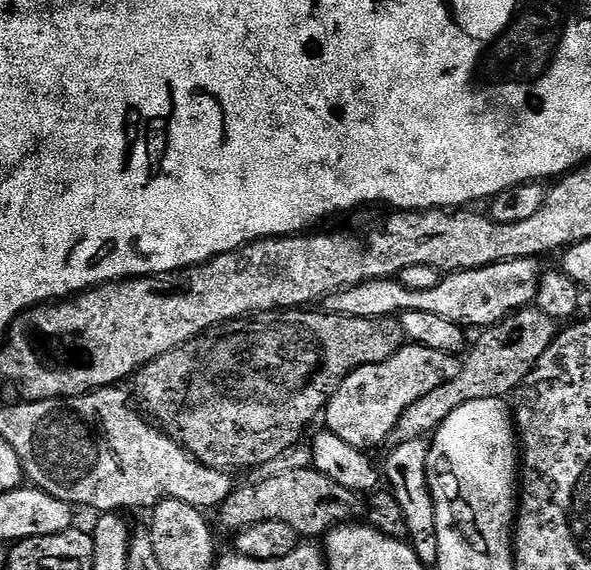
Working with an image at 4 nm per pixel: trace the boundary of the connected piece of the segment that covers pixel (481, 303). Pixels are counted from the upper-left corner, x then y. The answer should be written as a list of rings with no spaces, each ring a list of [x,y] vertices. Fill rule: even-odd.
[[[535,258],[506,260],[484,268],[453,272],[444,275],[439,284],[433,286],[433,290],[413,290],[402,284],[398,278],[370,280],[352,288],[343,288],[326,297],[325,308],[326,311],[349,318],[398,317],[409,310],[422,310],[429,314],[438,314],[440,318],[449,318],[449,322],[462,324],[464,329],[482,330],[499,323],[512,312],[535,304],[541,275],[539,264],[540,261]]]

